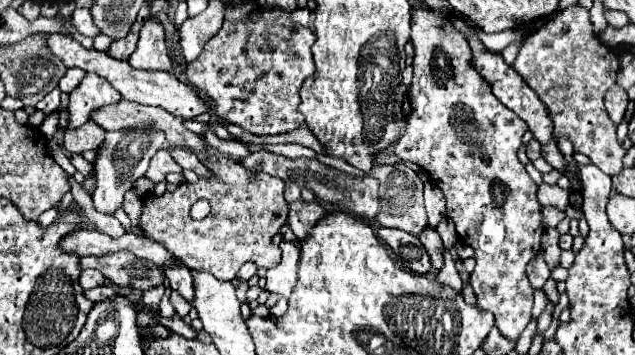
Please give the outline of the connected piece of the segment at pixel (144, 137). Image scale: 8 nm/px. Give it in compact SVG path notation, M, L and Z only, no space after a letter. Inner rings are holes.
M133 128L133 130L119 130L119 132L107 132L101 150L95 158L95 172L97 172L97 188L93 192L93 206L97 212L103 214L115 214L117 208L123 206L125 192L137 182L141 176L145 176L149 162L153 154L161 148L165 148L165 134L151 130L151 128Z

